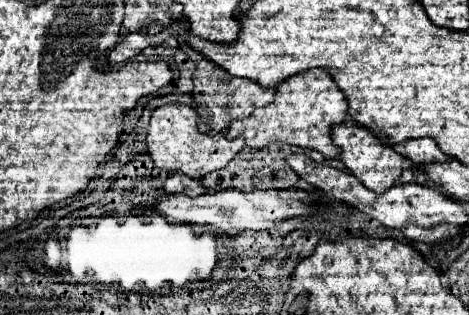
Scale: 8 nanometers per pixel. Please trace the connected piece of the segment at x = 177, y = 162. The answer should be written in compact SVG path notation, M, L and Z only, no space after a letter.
M167 104L153 110L149 132L147 132L147 152L157 168L169 172L183 172L191 178L203 178L205 174L227 166L227 162L245 146L243 138L229 140L221 136L203 136L197 130L197 114L185 104Z

